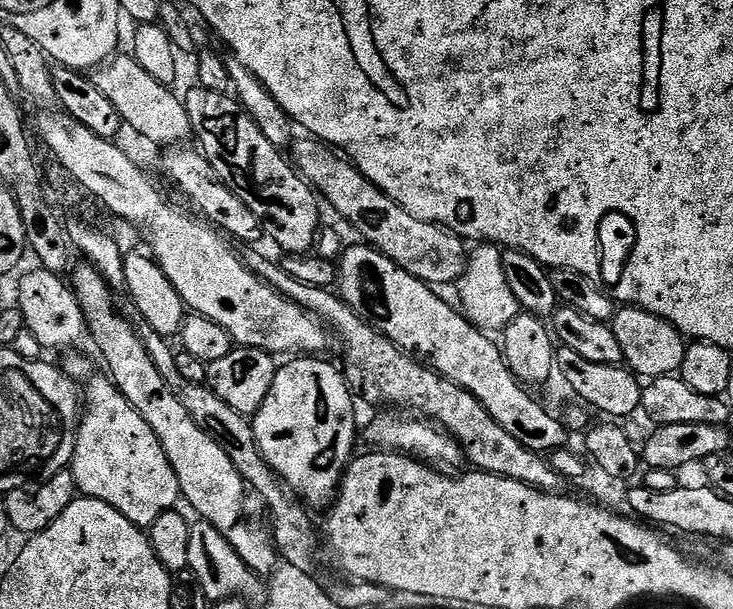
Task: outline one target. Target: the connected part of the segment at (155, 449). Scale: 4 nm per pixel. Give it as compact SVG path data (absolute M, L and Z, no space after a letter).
M107 375L92 376L82 388L83 408L76 428L70 471L77 493L114 506L130 522L145 530L182 500L174 467L154 431Z

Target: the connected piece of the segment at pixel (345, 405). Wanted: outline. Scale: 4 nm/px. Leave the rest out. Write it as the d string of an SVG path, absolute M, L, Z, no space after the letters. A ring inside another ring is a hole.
M324 358L289 360L289 364L277 367L274 386L257 410L252 429L266 462L284 481L285 488L309 509L323 509L335 500L344 470L357 451L357 401L339 367L327 364Z

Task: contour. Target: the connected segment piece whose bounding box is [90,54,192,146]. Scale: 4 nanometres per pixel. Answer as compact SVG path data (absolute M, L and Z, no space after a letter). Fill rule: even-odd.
M131 54L117 55L106 64L91 73L90 78L110 102L114 102L114 110L118 110L121 121L128 124L140 136L145 136L152 144L159 146L180 146L184 139L192 136L190 118L184 109L183 99L172 93L173 89L167 84L158 82L151 74L146 74L142 66L138 66L135 56Z

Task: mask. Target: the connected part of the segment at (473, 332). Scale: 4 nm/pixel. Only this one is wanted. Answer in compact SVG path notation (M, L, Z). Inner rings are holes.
M356 242L353 248L352 245L345 247L338 261L340 299L345 300L350 310L354 310L354 314L361 316L378 334L394 342L394 346L398 346L406 355L413 356L419 364L431 368L442 378L454 382L454 386L462 386L462 390L474 394L474 398L478 398L478 402L486 406L490 418L494 418L494 422L498 422L498 426L502 426L506 434L512 435L517 442L522 442L522 446L541 454L551 454L565 447L569 443L568 436L570 437L565 421L561 417L559 420L558 417L551 416L528 393L531 391L516 379L510 366L504 360L501 345L491 335L474 327L464 316L463 311L455 307L452 309L436 292L439 291L433 285L414 278L414 274L406 274L406 270L402 270L390 258L383 256L377 248L363 242Z

